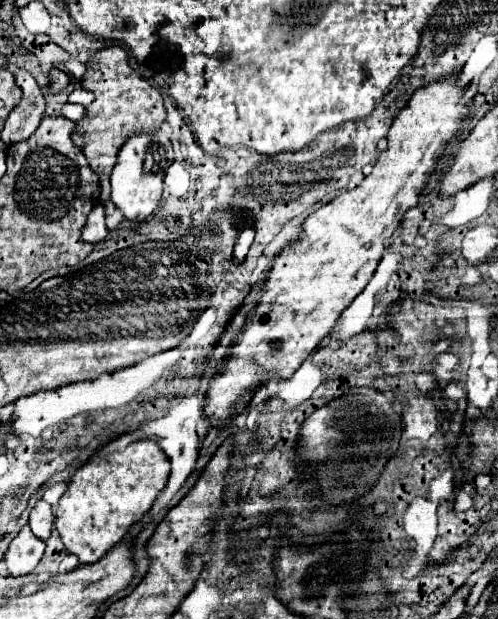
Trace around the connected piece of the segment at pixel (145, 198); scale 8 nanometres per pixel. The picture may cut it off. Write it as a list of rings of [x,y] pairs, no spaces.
[[[163,131],[151,135],[133,135],[119,151],[117,165],[111,173],[111,201],[129,221],[145,221],[157,209],[163,193],[163,177],[167,167],[173,163],[173,149]]]

